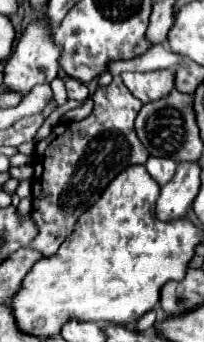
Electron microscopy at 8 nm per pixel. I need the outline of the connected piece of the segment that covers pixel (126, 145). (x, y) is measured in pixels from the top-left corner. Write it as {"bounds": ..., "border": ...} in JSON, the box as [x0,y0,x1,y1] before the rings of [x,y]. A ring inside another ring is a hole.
{"bounds":[30,77,148,257],"border":[[[120,77],[108,87],[98,87],[92,95],[94,109],[82,121],[58,123],[52,133],[36,143],[32,157],[34,177],[32,177],[32,217],[38,223],[40,235],[30,243],[44,257],[58,251],[62,241],[72,233],[78,217],[98,201],[106,185],[126,167],[146,163],[148,151],[140,143],[134,131],[134,119],[142,107]],[[46,197],[46,205],[42,203]]]}

